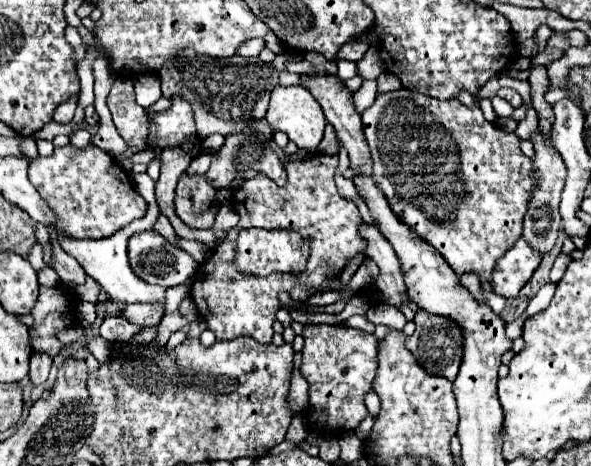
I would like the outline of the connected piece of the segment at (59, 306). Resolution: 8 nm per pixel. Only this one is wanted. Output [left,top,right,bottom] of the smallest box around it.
[30,288,76,356]

